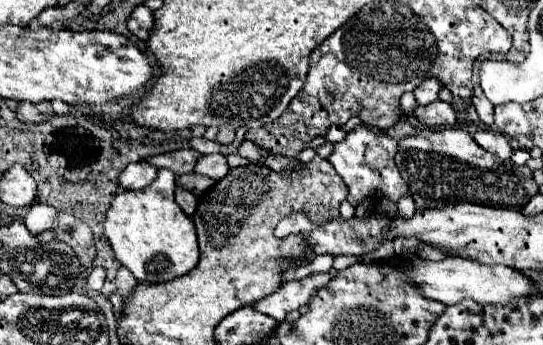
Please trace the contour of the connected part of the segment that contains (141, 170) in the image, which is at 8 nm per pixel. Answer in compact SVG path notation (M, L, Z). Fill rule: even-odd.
M148 162L130 164L130 168L126 168L126 172L122 172L122 176L118 178L118 186L120 188L146 188L156 178L156 172L158 170L150 166Z

